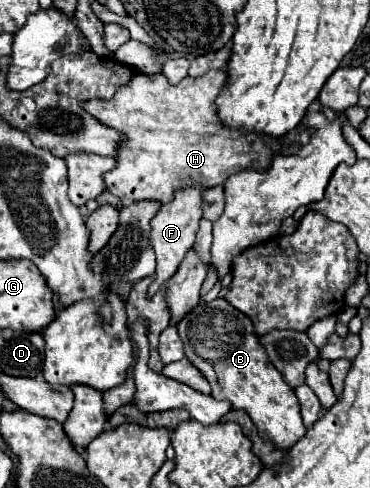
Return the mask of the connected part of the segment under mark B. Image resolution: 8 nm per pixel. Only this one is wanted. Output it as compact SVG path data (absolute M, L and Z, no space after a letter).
M215 299L211 303L199 303L179 321L177 329L185 343L187 359L165 365L163 375L201 393L209 393L211 385L211 395L215 399L229 401L233 409L243 409L259 429L259 435L263 435L263 439L271 439L271 443L275 443L275 447L283 447L283 451L289 451L305 435L299 401L267 359L267 353L263 353L247 315L235 311L235 307L225 299Z

